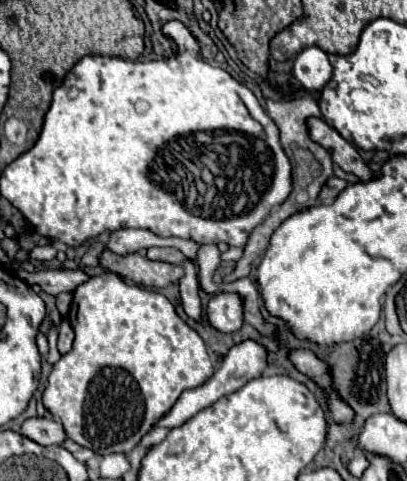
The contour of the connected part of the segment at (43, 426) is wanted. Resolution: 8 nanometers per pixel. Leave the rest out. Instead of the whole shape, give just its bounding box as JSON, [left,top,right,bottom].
[17,417,65,447]

